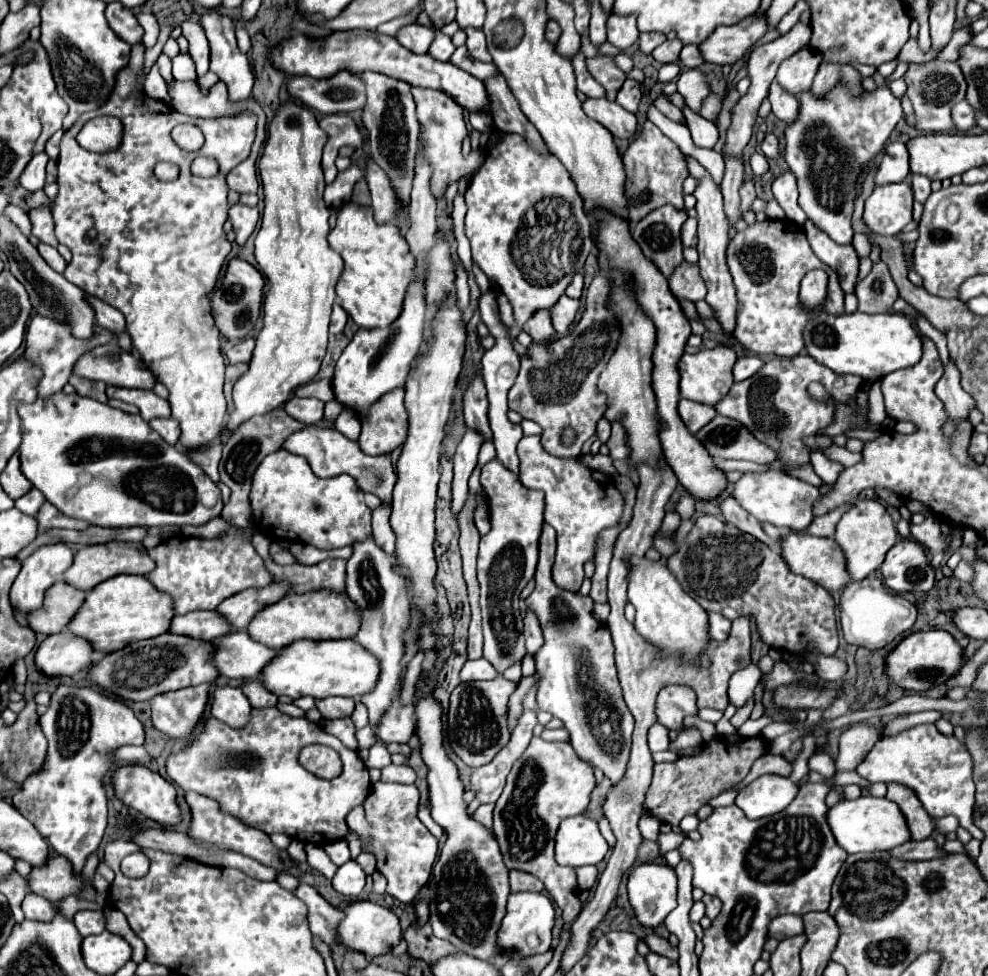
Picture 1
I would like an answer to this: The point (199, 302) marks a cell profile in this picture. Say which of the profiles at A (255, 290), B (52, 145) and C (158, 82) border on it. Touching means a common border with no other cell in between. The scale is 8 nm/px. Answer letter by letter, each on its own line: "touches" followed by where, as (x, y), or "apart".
A: touches (211, 310)
B: touches (59, 144)
C: touches (150, 95)

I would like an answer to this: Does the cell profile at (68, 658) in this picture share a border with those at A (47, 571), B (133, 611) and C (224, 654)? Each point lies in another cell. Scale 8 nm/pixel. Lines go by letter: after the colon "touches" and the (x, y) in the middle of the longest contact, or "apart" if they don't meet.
A: apart
B: touches (84, 638)
C: apart

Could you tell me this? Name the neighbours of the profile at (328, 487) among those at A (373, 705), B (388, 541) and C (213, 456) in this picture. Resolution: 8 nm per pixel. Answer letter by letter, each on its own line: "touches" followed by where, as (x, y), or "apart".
A: touches (360, 540)
B: touches (371, 521)
C: apart

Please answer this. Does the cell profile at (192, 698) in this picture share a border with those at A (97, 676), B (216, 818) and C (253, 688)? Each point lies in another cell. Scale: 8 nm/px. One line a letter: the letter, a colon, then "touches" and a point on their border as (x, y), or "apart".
A: touches (179, 689)
B: apart
C: apart

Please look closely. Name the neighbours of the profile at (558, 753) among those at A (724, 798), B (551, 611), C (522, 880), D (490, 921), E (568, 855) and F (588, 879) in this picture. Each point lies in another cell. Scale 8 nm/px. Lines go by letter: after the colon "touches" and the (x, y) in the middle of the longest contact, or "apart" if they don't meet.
A: apart
B: touches (576, 753)
C: touches (532, 876)
D: touches (500, 851)
E: touches (555, 841)
F: touches (576, 879)

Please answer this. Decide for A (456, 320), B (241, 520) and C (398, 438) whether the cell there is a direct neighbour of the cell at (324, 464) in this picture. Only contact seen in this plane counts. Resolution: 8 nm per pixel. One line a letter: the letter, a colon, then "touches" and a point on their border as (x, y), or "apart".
A: touches (394, 486)
B: touches (290, 433)
C: touches (369, 454)

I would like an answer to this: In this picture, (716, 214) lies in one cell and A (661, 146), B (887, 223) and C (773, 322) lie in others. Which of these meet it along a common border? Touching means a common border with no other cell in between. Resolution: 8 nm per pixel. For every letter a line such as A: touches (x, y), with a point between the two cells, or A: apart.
A: touches (687, 167)
B: apart
C: touches (734, 285)

